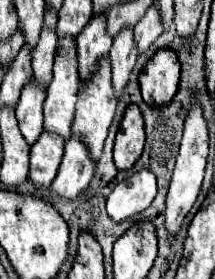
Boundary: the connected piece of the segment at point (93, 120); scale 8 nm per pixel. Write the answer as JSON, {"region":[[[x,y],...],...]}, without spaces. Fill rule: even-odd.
{"region":[[[104,56],[104,64],[100,64],[100,72],[96,72],[96,76],[92,76],[92,80],[88,80],[88,84],[84,84],[84,88],[80,88],[78,92],[78,104],[76,104],[76,114],[72,122],[72,134],[82,138],[82,142],[90,148],[90,154],[94,160],[98,160],[102,154],[102,146],[114,118],[116,102],[118,100],[116,100],[116,94],[112,92],[112,72],[108,64],[108,56]]]}

